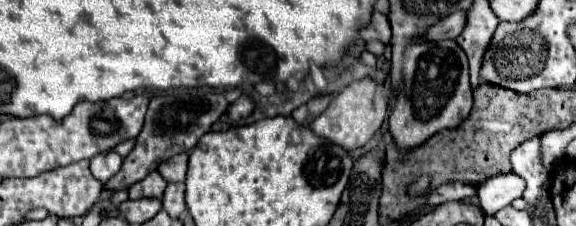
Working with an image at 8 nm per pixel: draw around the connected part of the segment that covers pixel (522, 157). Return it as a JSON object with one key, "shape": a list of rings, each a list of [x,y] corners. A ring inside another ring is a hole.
{"shape":[[[535,137],[535,139],[529,139],[529,141],[521,143],[511,153],[513,173],[517,173],[519,177],[523,177],[527,181],[527,189],[525,189],[523,199],[527,201],[529,207],[535,207],[539,203],[539,197],[547,195],[541,189],[541,183],[547,179],[547,169],[541,165],[539,145],[541,145],[541,139]]]}

